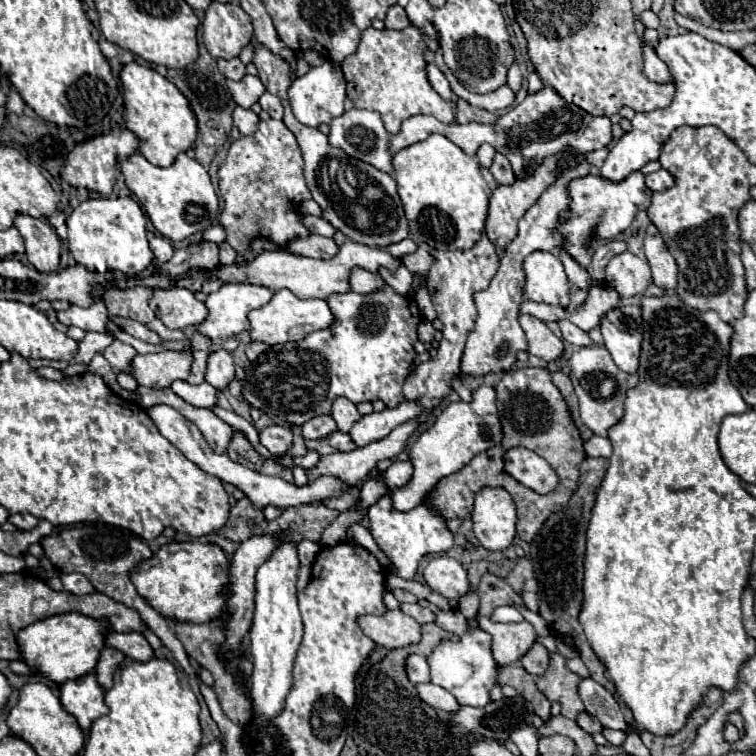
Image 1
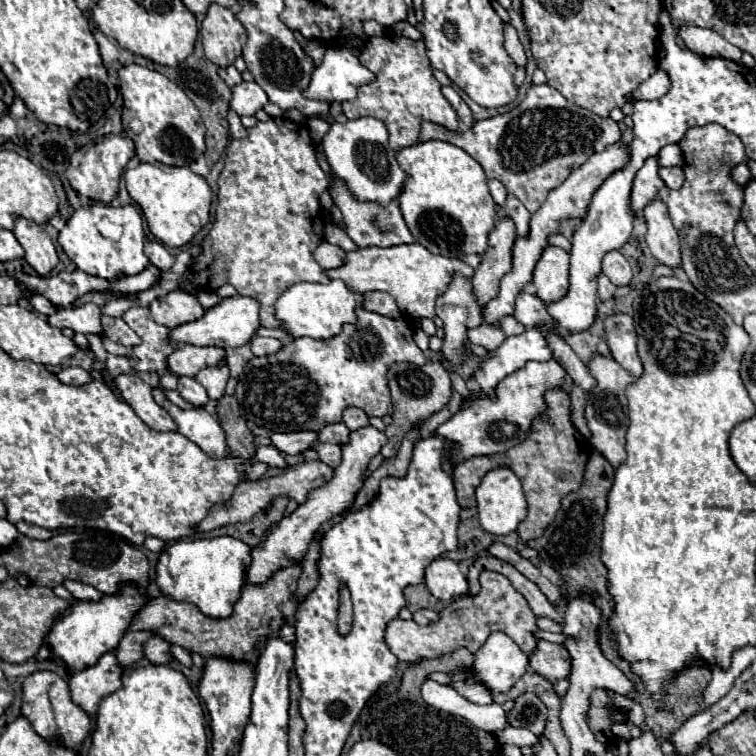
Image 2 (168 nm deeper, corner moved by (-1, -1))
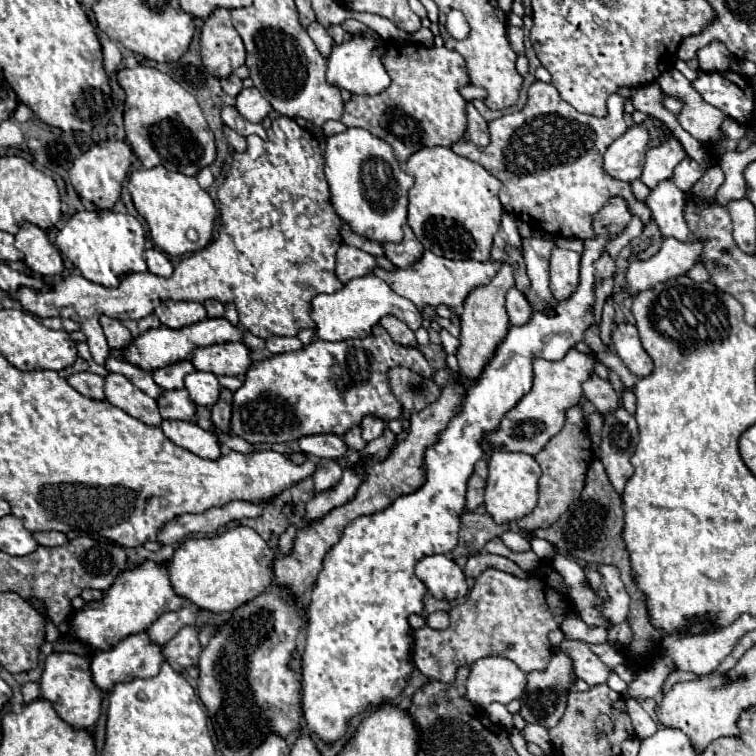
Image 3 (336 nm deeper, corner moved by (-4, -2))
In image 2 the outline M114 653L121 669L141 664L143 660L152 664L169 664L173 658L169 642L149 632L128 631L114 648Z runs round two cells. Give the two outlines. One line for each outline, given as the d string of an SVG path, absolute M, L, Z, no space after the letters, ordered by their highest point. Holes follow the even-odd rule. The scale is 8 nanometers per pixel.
M128 631L122 636L118 646L114 648L115 657L121 669L143 662L143 644L148 638L151 638L149 632Z
M152 636L143 644L144 660L152 664L169 664L172 660L169 642L160 636Z

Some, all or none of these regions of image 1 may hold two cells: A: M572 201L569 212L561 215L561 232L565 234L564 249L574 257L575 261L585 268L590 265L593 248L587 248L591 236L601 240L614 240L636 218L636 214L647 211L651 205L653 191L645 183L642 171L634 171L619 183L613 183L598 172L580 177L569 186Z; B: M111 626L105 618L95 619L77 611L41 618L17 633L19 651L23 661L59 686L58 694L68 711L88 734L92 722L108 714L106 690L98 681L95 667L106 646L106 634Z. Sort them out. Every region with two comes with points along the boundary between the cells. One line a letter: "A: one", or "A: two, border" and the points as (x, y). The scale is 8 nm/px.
A: one
B: two, border (94, 672), (87, 672), (81, 676), (66, 680), (59, 687)

